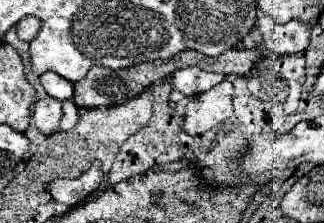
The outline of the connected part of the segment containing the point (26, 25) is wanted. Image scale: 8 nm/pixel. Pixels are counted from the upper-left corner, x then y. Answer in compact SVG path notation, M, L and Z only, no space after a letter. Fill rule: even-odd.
M24 17L24 19L18 21L18 25L16 25L16 35L18 35L18 39L22 39L22 41L32 41L32 39L36 37L38 29L40 29L40 21L38 21L36 17Z

